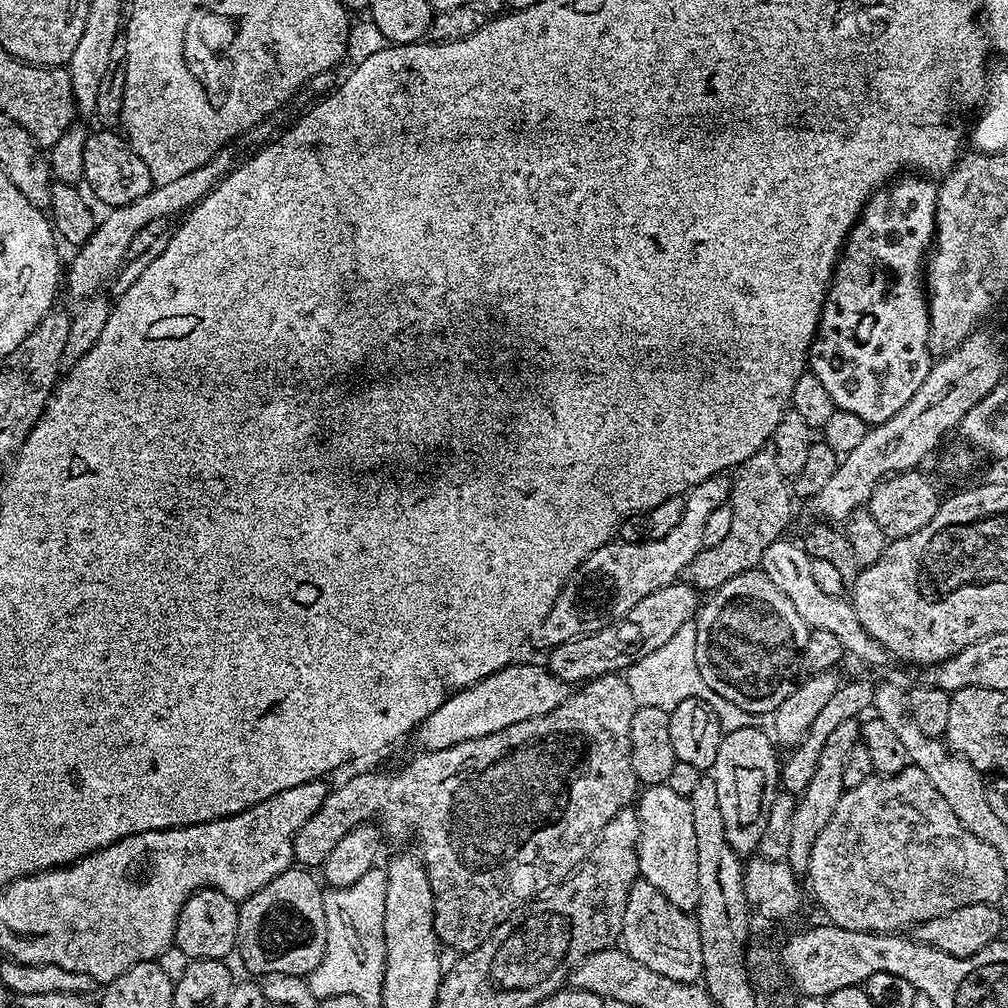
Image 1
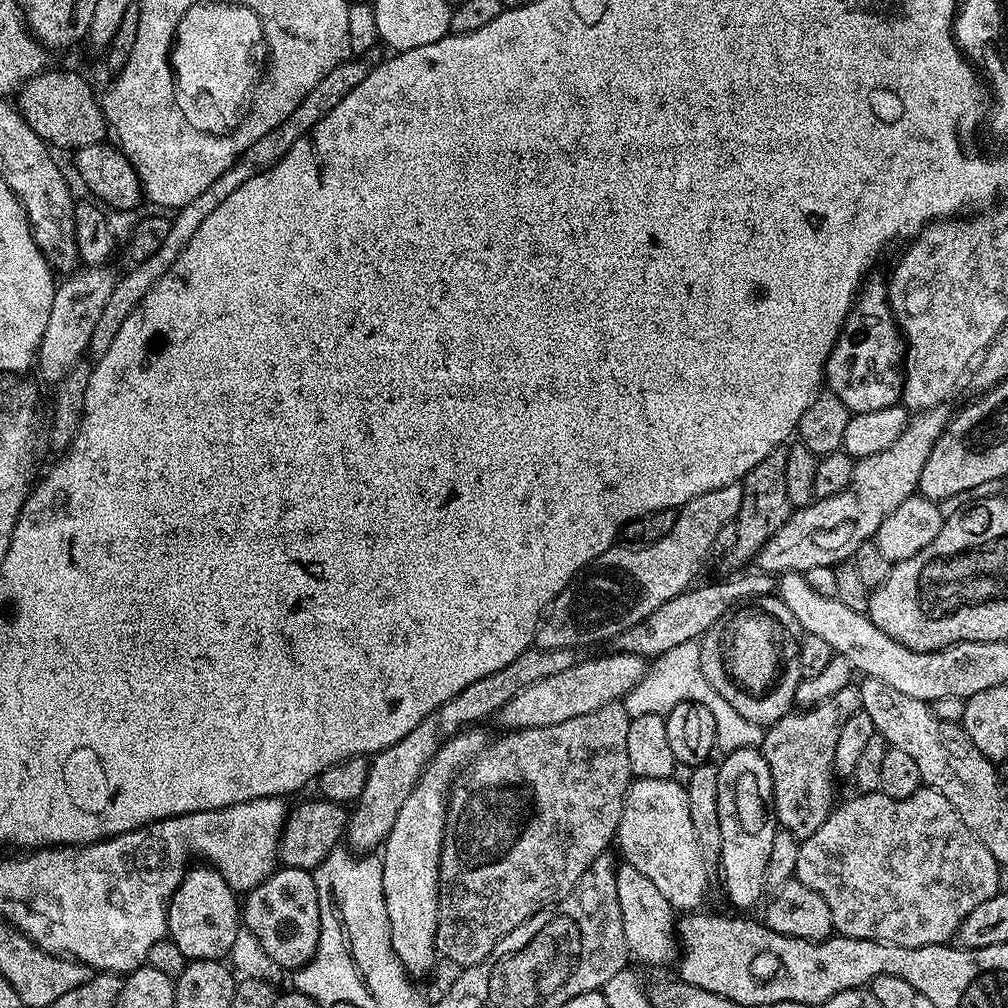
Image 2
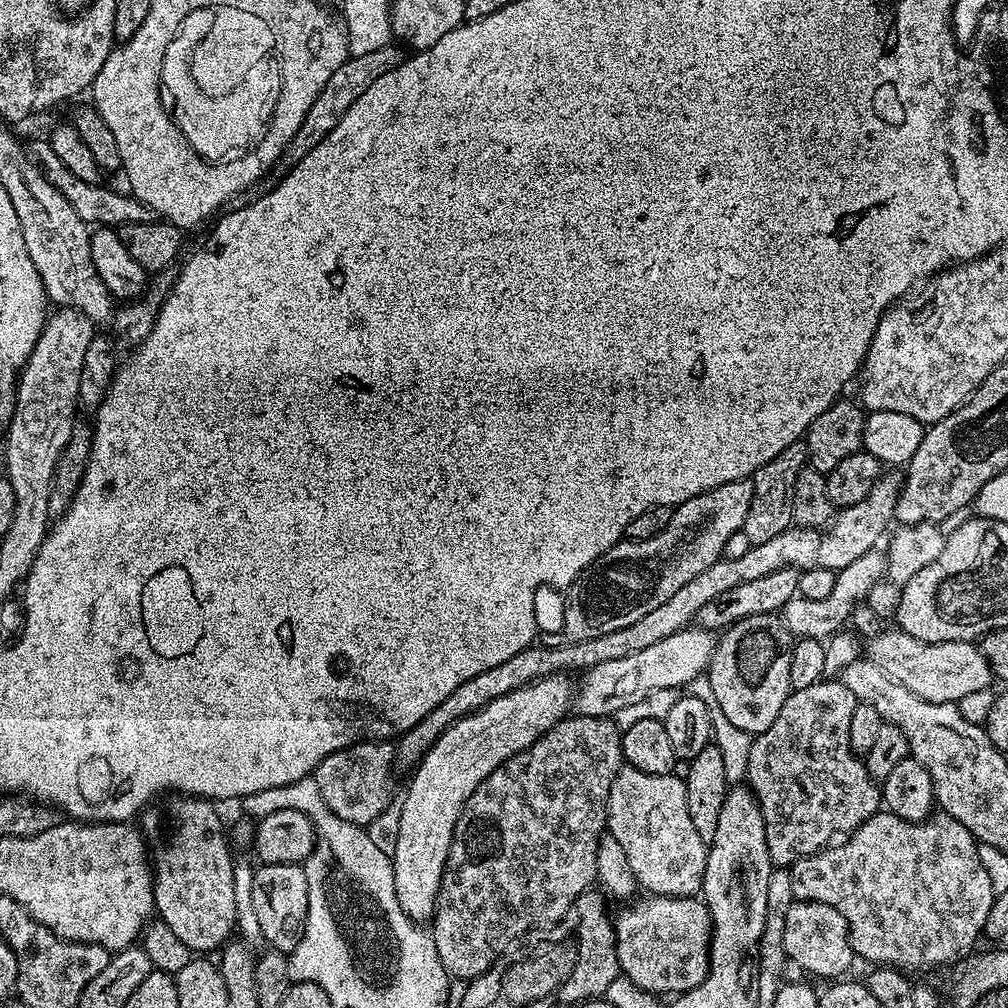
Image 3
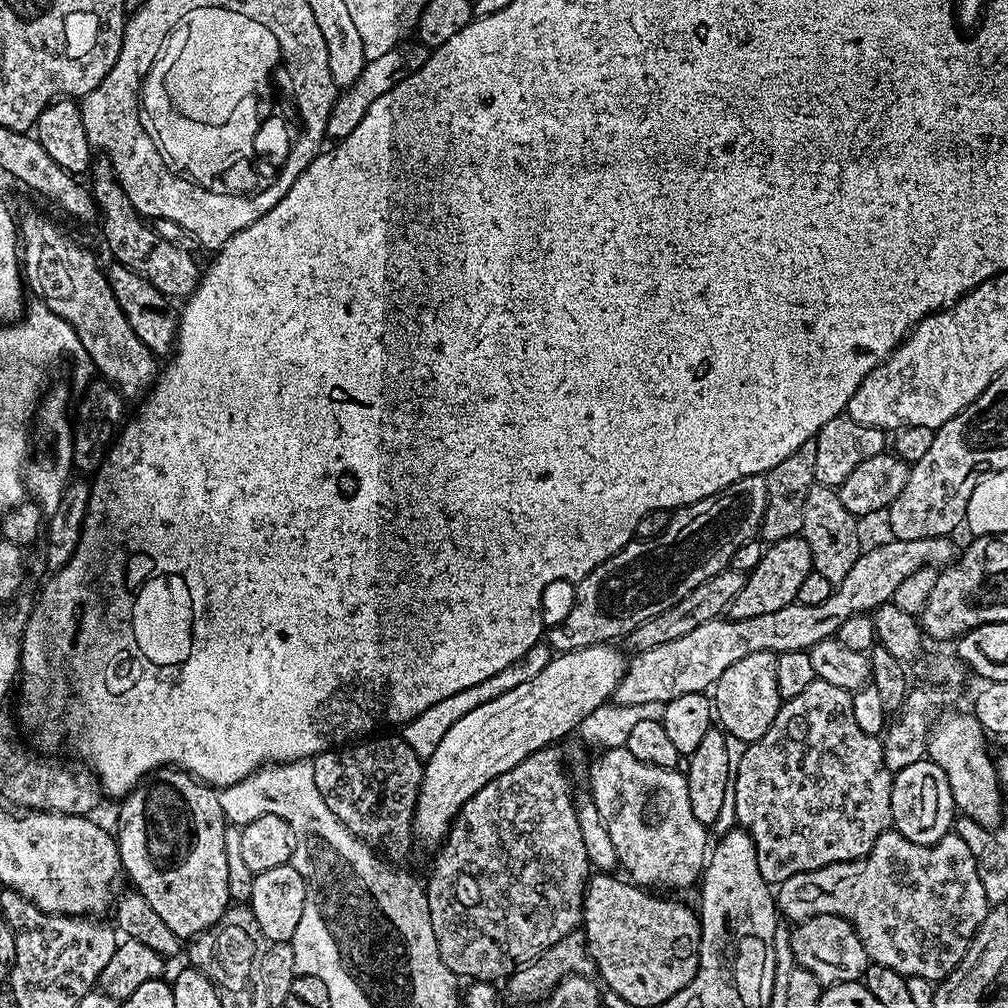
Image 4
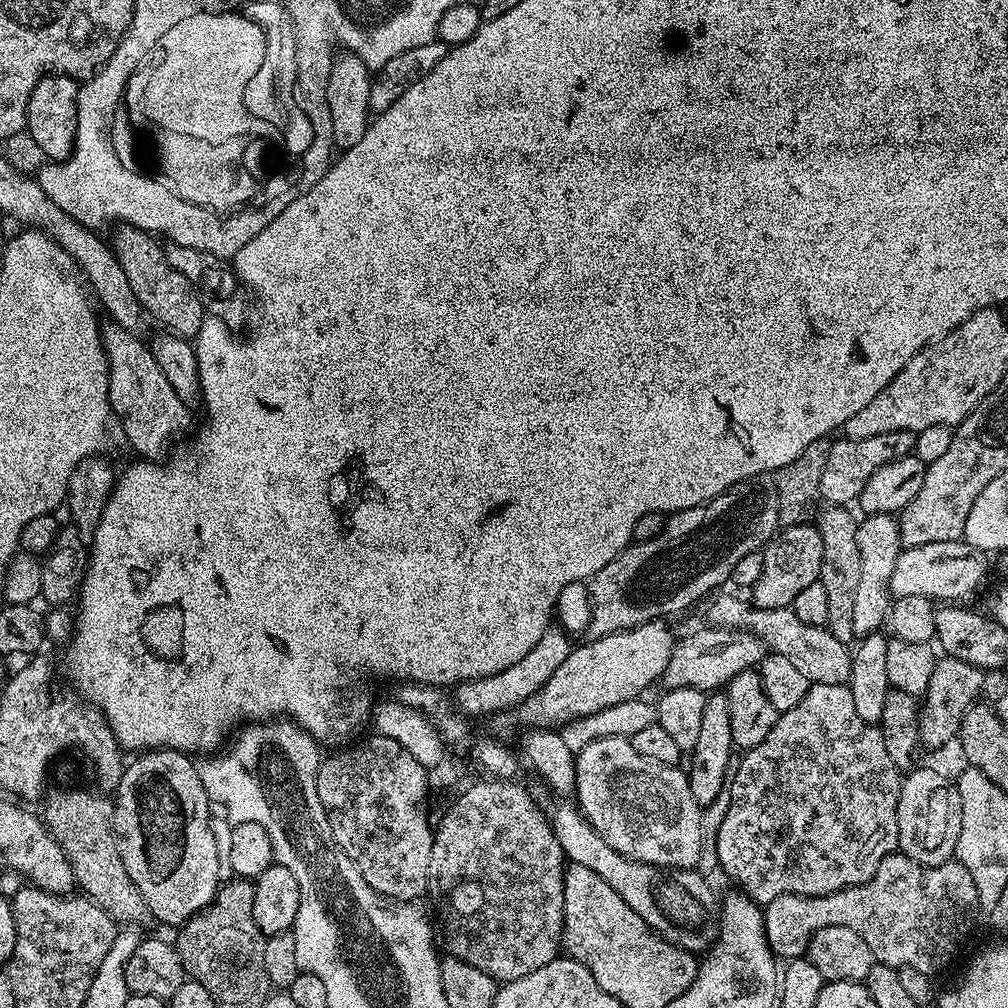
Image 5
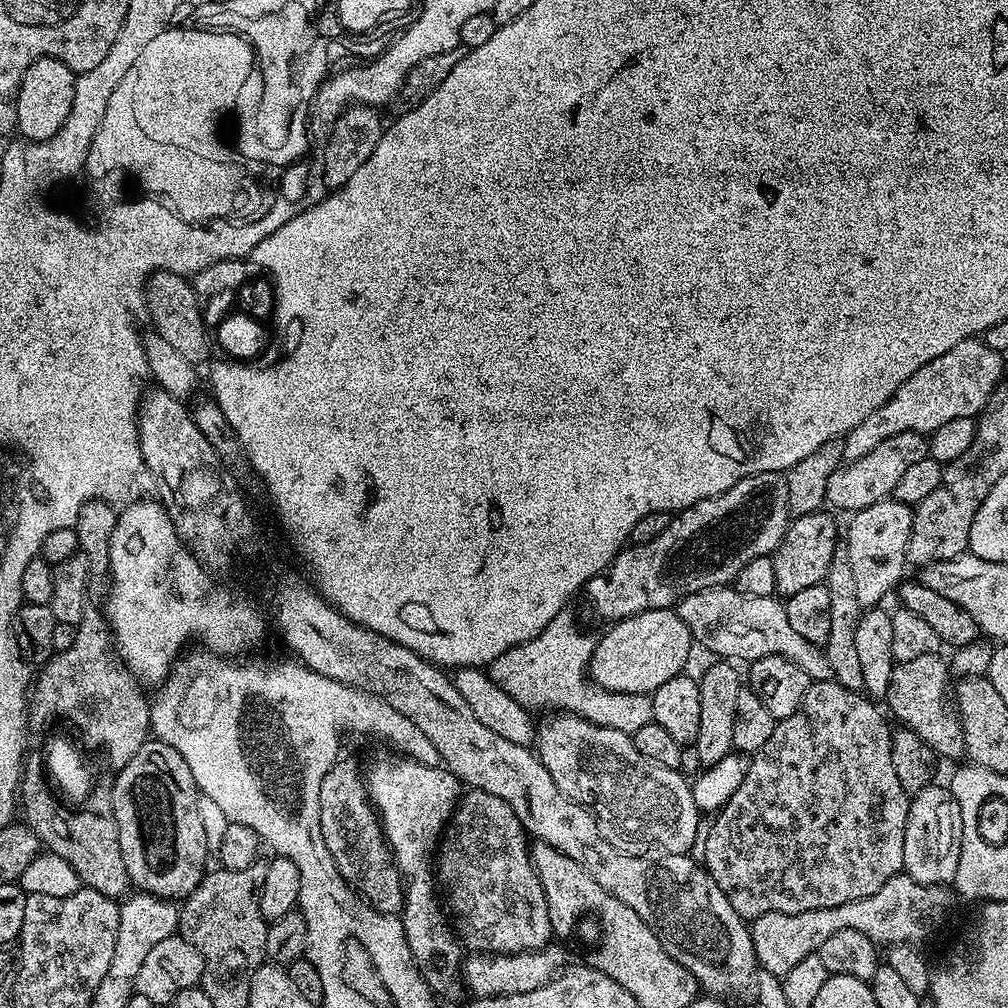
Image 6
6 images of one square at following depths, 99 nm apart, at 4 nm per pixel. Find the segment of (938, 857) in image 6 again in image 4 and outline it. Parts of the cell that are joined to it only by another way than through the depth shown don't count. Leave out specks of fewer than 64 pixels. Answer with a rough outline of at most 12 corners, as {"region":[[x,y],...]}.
{"region":[[927,758],[898,770],[892,828],[936,844],[958,813],[950,782]]}

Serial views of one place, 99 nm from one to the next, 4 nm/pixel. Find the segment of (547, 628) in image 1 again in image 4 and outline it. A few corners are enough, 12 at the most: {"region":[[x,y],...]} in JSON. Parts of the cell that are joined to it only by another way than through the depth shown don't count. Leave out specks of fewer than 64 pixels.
{"region":[[764,476],[675,509],[575,585],[557,653],[619,641],[759,533]]}

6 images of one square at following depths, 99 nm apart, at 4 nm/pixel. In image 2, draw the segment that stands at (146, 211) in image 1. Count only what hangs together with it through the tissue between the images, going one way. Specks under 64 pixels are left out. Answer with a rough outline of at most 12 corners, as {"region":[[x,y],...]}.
{"region":[[84,266],[57,283],[38,353],[59,382],[88,352],[118,279]]}

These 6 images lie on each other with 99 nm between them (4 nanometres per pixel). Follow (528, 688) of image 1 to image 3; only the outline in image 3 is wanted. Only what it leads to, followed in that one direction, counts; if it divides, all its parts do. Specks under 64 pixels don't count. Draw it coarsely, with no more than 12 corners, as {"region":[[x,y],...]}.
{"region":[[689,626],[598,662],[574,692],[581,716],[612,718],[654,690],[707,673],[717,643]]}

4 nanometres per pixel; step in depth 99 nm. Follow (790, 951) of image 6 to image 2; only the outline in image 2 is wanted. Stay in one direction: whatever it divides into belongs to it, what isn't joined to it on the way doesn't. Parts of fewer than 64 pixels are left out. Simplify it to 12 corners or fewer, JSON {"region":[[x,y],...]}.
{"region":[[938,790],[837,803],[795,879],[839,935],[947,944],[1000,863]]}

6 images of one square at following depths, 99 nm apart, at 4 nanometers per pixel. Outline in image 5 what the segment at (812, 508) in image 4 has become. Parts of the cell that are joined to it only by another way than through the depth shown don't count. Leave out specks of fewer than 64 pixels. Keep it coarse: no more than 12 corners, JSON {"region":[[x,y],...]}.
{"region":[[844,506],[818,516],[829,632],[854,640],[860,551]]}

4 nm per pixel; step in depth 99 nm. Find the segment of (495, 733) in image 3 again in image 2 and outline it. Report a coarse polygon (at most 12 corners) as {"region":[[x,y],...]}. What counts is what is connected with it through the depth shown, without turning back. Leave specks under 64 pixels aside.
{"region":[[461,730],[424,767],[382,845],[394,954],[438,961],[448,794],[486,747]]}

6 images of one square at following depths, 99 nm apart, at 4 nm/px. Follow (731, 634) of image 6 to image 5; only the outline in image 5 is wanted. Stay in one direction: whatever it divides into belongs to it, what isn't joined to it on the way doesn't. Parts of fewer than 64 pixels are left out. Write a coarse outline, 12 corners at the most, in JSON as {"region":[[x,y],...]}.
{"region":[[713,595],[711,627],[754,633],[812,684],[847,684],[852,652],[786,608]]}

